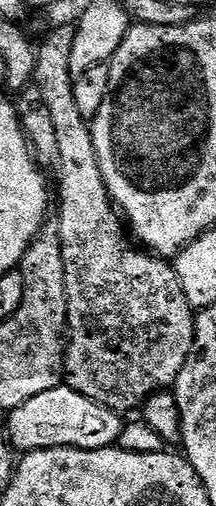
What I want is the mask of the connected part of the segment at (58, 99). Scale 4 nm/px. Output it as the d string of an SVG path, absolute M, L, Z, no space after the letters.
M73 27L52 29L47 34L46 41L37 45L33 78L37 95L41 96L44 106L48 106L48 111L52 113L52 122L56 126L56 235L64 254L68 331L64 382L67 387L84 394L90 401L116 413L127 414L130 410L137 411L154 394L171 389L178 380L184 362L194 350L196 312L184 294L173 263L137 247L126 248L128 232L124 227L123 217L116 211L100 174L90 124L76 107L76 94L70 74L73 41Z

